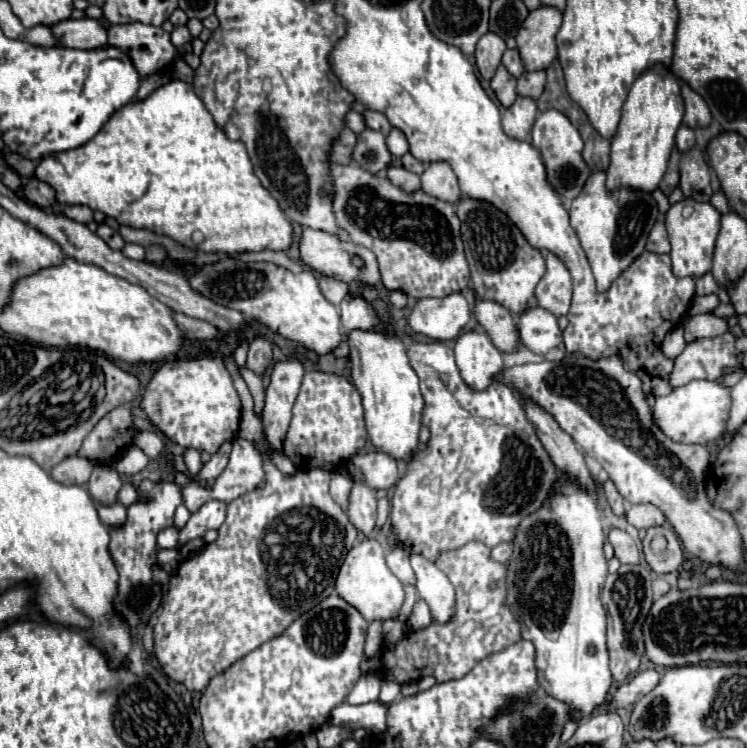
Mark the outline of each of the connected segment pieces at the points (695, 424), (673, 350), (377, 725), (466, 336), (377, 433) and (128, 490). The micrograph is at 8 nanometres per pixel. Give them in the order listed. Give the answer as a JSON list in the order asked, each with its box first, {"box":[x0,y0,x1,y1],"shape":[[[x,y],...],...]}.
[{"box":[651,380,729,444],"shape":[[[693,380],[681,388],[673,388],[671,394],[663,398],[655,398],[651,404],[653,420],[657,428],[663,430],[667,438],[681,444],[709,444],[717,440],[725,428],[725,420],[729,414],[729,388],[719,382]]]},{"box":[663,326,687,358],"shape":[[[675,326],[669,334],[667,334],[667,338],[665,338],[665,342],[663,342],[663,352],[665,352],[665,356],[669,356],[669,358],[675,358],[675,356],[679,356],[681,352],[683,352],[683,348],[687,346],[687,342],[685,342],[685,338],[683,338],[683,326]]]},{"box":[327,702,387,732],"shape":[[[343,702],[331,710],[327,724],[341,726],[347,730],[367,728],[373,732],[383,732],[387,728],[385,708],[387,706],[379,704],[379,702],[369,702],[369,704],[361,704],[361,706],[353,706],[353,704]]]},{"box":[455,330,503,390],"shape":[[[481,330],[463,332],[455,344],[455,362],[461,378],[475,390],[485,390],[503,370],[503,356]]]},{"box":[347,280,423,462],"shape":[[[353,280],[349,282],[349,292],[369,302],[381,322],[381,328],[373,330],[357,328],[347,334],[347,342],[351,346],[351,376],[355,388],[363,398],[367,434],[377,450],[389,452],[397,460],[409,462],[413,452],[417,450],[419,428],[421,428],[423,400],[419,392],[419,378],[409,364],[407,346],[395,328],[391,308],[379,296],[377,286]]]},{"box":[117,482,139,506],"shape":[[[123,482],[121,490],[119,490],[119,494],[117,494],[117,502],[123,504],[123,506],[129,506],[129,504],[133,504],[133,500],[139,500],[133,482]]]}]

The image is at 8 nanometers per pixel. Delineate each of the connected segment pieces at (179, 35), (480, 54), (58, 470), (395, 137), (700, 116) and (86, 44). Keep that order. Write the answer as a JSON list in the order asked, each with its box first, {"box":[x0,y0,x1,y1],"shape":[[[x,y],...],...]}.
[{"box":[171,26,191,48],"shape":[[[175,26],[171,32],[171,42],[175,44],[175,48],[181,48],[183,44],[191,42],[191,34],[189,34],[187,26]]]},{"box":[475,32,505,80],"shape":[[[487,32],[485,36],[481,36],[481,40],[477,42],[477,50],[475,50],[475,60],[477,60],[477,68],[481,72],[481,76],[485,80],[491,80],[497,66],[501,64],[501,56],[505,52],[505,40],[493,32]]]},{"box":[51,456,93,486],"shape":[[[71,456],[63,462],[59,462],[53,470],[51,470],[51,478],[57,480],[59,484],[75,484],[75,486],[85,486],[89,482],[91,470],[93,470],[93,462],[81,456]]]},{"box":[387,128,409,158],"shape":[[[393,128],[393,132],[387,136],[387,148],[389,148],[389,152],[391,152],[393,156],[397,156],[397,158],[401,158],[403,154],[407,154],[407,152],[409,152],[409,144],[407,144],[407,140],[405,140],[405,134],[403,134],[401,130]]]},{"box":[681,84,711,128],"shape":[[[681,84],[681,94],[685,100],[685,116],[683,116],[683,124],[689,128],[705,128],[711,122],[711,112],[705,104],[705,100],[689,88],[689,84]]]},{"box":[51,20,107,48],"shape":[[[63,20],[51,28],[57,42],[65,48],[99,48],[107,44],[107,32],[99,20]]]}]

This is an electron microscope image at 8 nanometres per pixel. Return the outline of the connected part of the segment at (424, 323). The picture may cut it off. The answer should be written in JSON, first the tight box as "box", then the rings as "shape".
{"box":[409,294,469,340],"shape":[[[463,294],[445,298],[421,298],[409,314],[409,328],[433,340],[453,340],[469,322],[469,306]]]}

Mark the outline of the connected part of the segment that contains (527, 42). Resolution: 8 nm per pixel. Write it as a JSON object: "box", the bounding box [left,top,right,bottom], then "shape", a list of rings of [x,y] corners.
{"box":[515,6,561,70],"shape":[[[539,6],[529,12],[525,24],[521,24],[515,40],[521,60],[527,70],[547,68],[555,56],[555,34],[561,26],[561,12],[553,6]]]}

